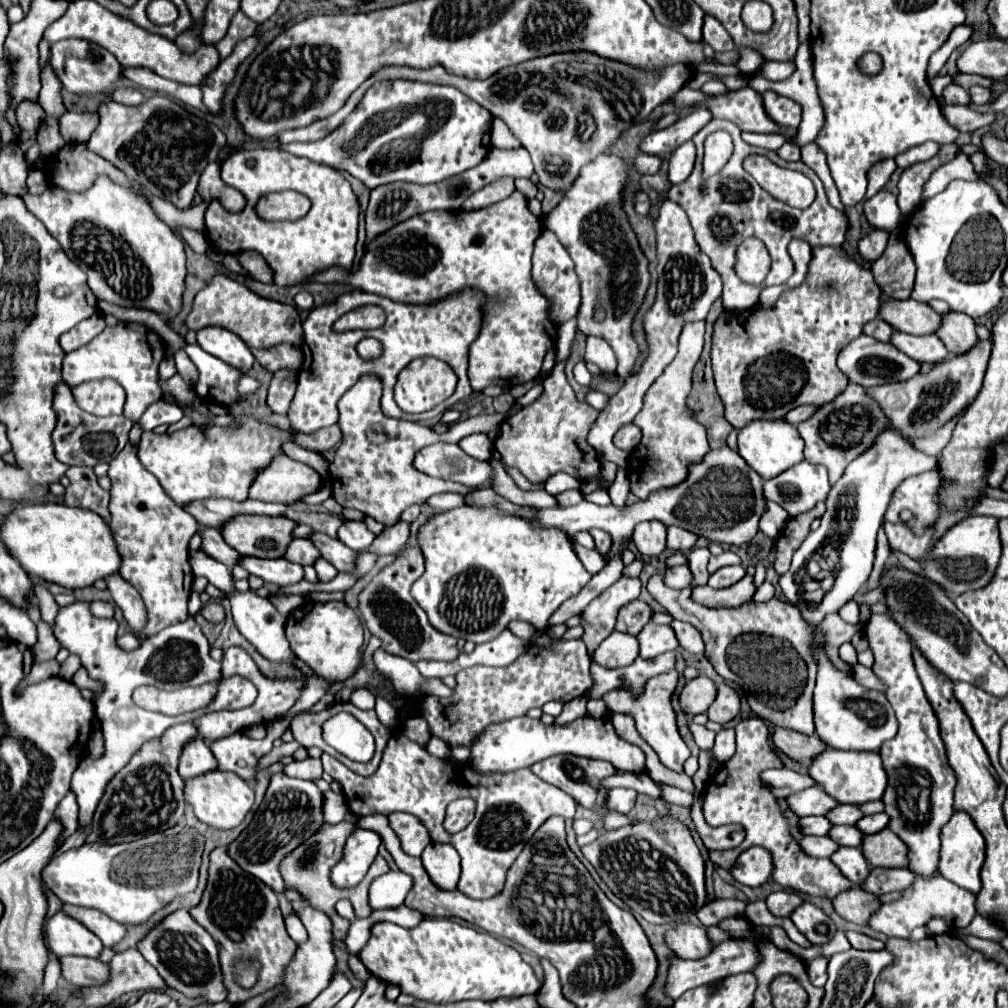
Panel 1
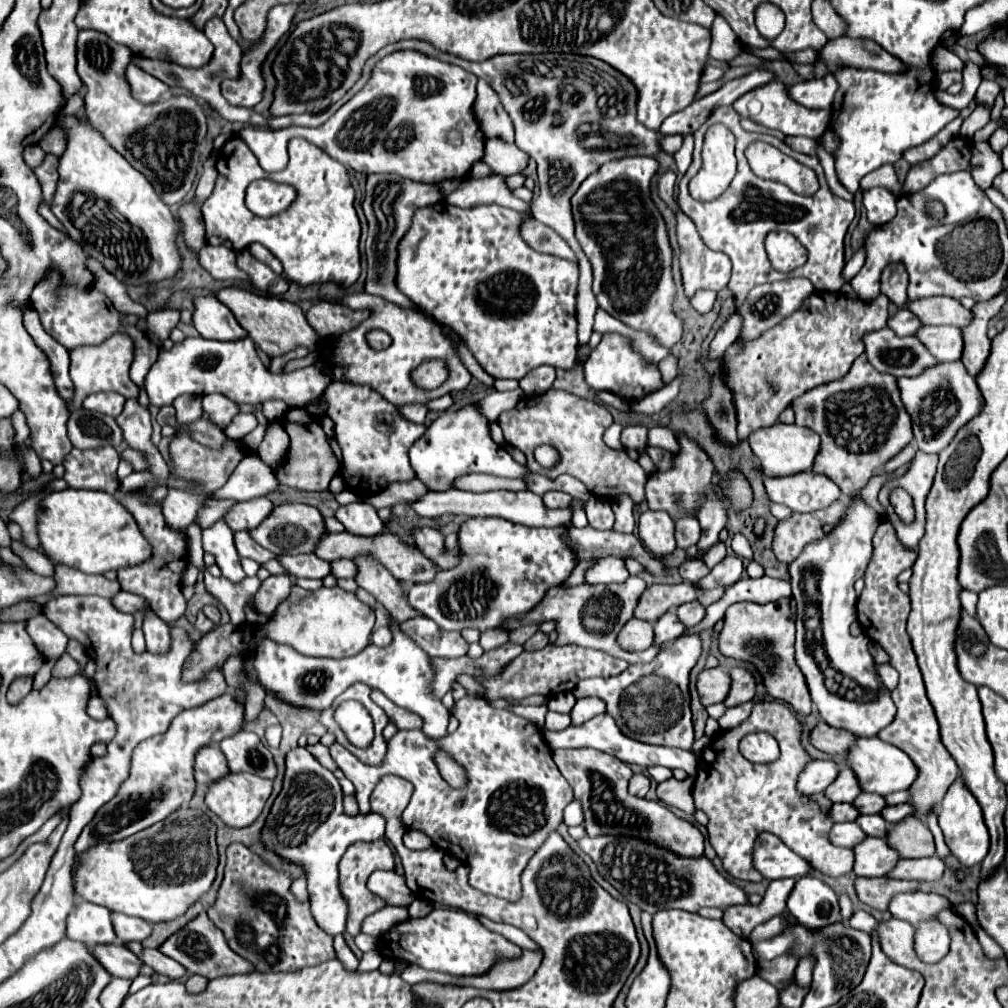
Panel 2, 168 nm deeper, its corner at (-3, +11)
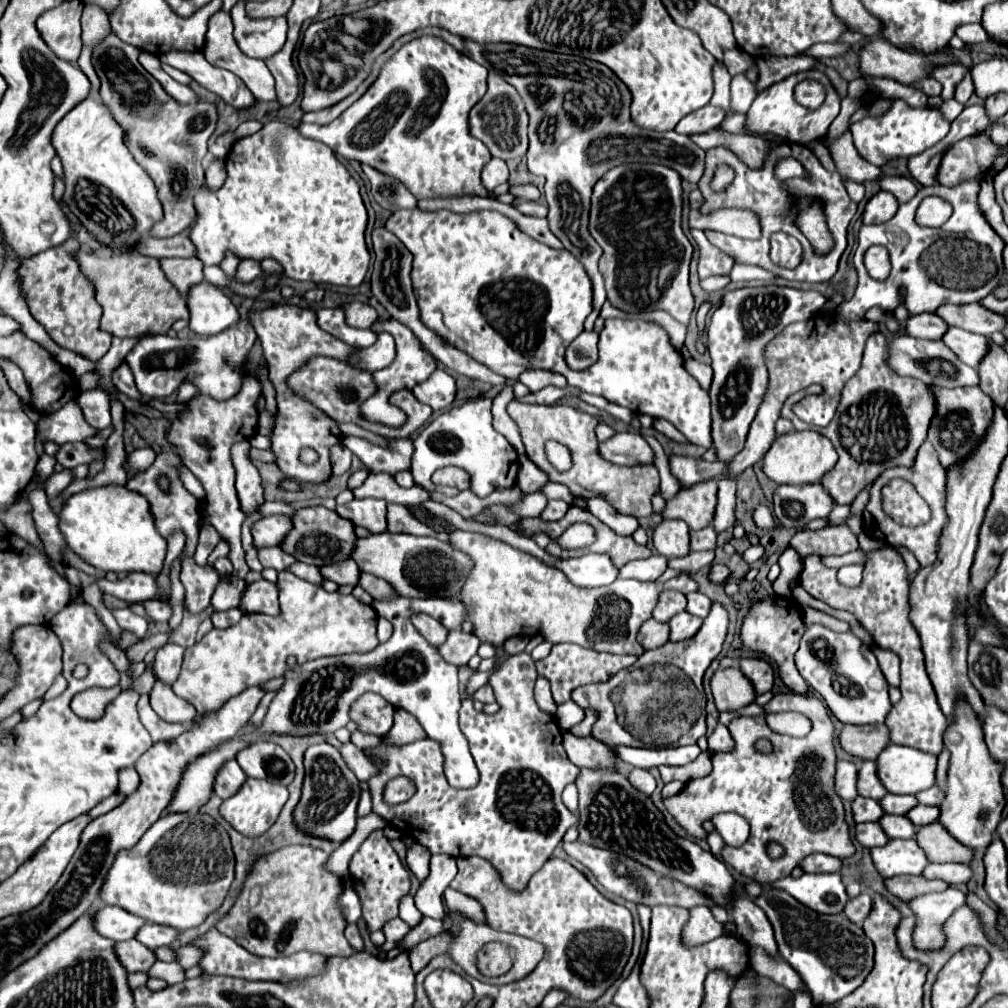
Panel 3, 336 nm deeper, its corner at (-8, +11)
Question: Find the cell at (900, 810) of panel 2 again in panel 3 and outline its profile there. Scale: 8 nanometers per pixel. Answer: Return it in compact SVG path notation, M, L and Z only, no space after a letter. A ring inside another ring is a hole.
M918 804L914 810L910 810L906 814L908 818L912 818L912 822L916 822L916 826L926 826L926 824L932 824L940 818L940 808L936 806L922 806Z

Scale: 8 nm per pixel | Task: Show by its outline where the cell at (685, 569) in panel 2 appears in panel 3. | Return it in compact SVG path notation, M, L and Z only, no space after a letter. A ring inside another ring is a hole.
M714 564L714 566L710 568L710 580L712 580L714 584L724 584L730 574L732 574L730 568L724 566L724 564Z

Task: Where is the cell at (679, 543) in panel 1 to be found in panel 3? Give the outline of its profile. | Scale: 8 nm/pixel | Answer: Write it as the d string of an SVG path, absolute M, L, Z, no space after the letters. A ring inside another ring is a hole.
M712 526L704 530L690 532L690 548L692 550L716 550L716 530Z

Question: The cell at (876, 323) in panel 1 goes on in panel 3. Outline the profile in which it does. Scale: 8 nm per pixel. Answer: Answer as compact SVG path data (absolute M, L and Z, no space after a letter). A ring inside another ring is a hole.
M916 314L906 320L906 330L914 338L942 340L942 336L948 330L948 324L936 314Z

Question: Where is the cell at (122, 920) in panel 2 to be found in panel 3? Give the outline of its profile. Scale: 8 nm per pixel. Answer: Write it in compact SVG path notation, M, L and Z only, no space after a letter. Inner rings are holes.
M150 924L150 926L144 926L144 930L140 930L136 940L142 942L144 946L156 950L160 946L170 946L178 938L178 934L180 934L180 930L176 930L176 928L160 926L160 924Z

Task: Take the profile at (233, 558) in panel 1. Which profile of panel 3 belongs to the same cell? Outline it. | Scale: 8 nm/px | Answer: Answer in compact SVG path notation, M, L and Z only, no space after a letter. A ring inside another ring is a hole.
M274 546L274 548L268 548L268 550L258 550L258 558L262 562L264 568L276 568L278 572L280 570L286 570L288 566L292 566L296 562L294 556L286 554L282 548Z

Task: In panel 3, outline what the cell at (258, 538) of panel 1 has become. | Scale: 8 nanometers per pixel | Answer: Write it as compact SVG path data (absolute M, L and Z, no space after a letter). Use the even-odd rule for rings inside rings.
M322 506L302 508L298 510L296 518L292 518L292 522L294 522L292 534L288 536L288 542L284 542L282 548L300 562L314 564L314 566L326 566L326 564L348 560L356 548L358 538L354 532L354 524L328 508L322 508Z

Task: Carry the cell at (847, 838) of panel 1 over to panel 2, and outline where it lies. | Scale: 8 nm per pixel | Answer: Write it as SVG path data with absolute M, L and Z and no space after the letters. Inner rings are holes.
M873 814L873 816L857 816L855 822L859 824L859 828L861 828L867 836L885 838L885 834L887 834L887 822L885 822L879 814Z

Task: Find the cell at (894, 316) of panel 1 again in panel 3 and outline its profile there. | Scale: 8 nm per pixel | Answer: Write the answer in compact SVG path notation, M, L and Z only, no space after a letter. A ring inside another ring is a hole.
M944 304L940 310L936 310L940 318L944 318L950 326L990 336L992 332L1002 332L1006 328L1006 318L1002 314L996 314L982 304L964 304L964 306L952 306Z

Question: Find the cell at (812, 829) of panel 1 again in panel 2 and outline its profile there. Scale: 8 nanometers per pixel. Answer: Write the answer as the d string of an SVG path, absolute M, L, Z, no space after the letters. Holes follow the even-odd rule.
M833 804L829 808L829 818L833 822L853 822L859 816L853 804Z

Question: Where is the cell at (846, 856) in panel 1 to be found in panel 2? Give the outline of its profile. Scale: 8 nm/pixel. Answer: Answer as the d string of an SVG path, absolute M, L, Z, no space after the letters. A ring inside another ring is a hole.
M865 838L855 848L855 866L857 876L883 876L899 860L899 854L887 846L883 838Z

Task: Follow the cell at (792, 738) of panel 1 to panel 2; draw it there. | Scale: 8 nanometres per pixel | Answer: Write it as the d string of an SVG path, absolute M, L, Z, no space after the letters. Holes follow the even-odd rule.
M817 722L817 726L809 732L809 742L817 750L821 750L825 754L831 754L831 756L833 754L841 754L843 756L853 740L855 740L853 734L849 738L849 734L845 730L835 730L835 728L827 726L825 722Z

